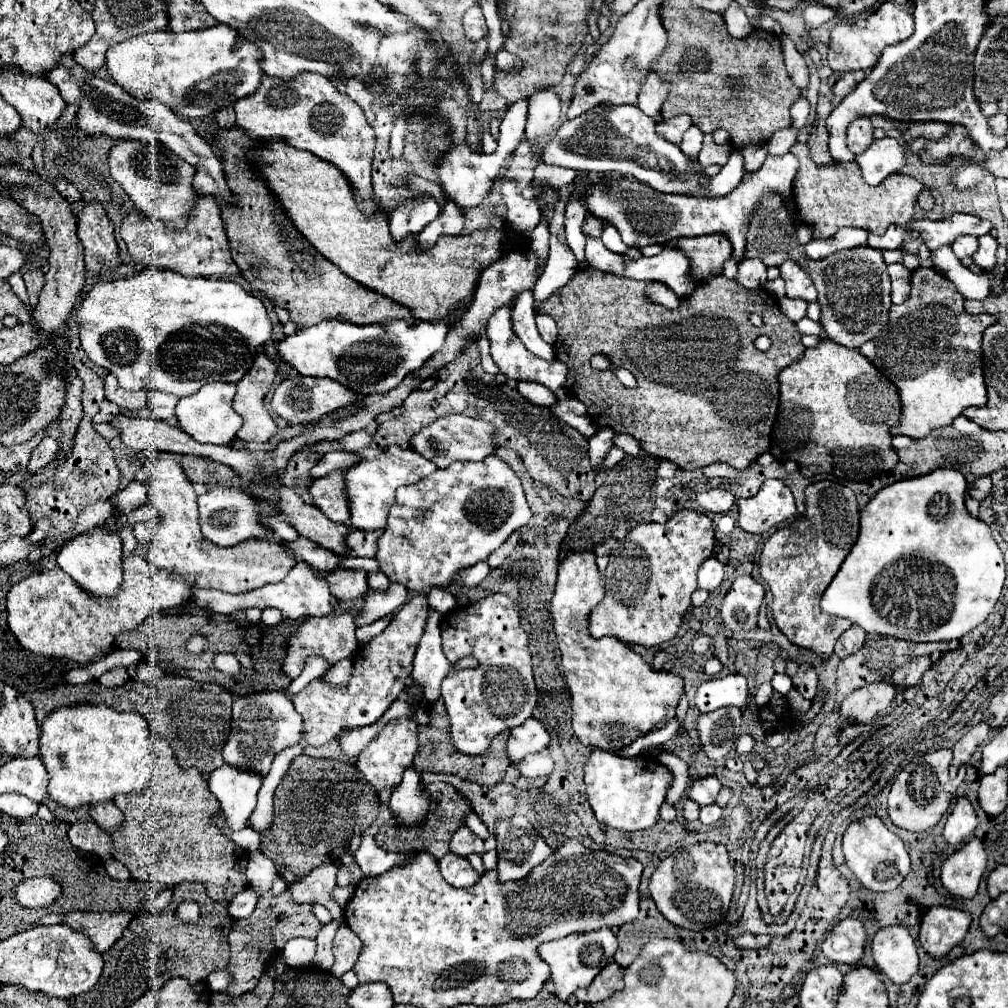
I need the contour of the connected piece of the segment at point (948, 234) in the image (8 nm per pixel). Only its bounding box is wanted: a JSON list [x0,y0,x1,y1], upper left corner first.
[913,213,993,251]

